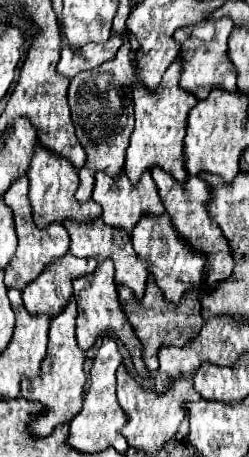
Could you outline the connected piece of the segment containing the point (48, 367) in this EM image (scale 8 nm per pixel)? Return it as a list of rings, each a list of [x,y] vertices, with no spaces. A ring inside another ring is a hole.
[[[70,298],[70,302],[62,308],[62,312],[50,320],[48,352],[46,352],[46,358],[42,360],[40,376],[22,378],[22,382],[20,382],[22,398],[42,402],[48,408],[46,414],[32,420],[28,430],[34,436],[48,436],[48,432],[52,432],[52,428],[56,428],[58,424],[68,422],[80,410],[86,376],[84,376],[84,370],[82,370],[84,352],[78,348],[74,330],[76,330],[76,302],[74,302],[74,298]]]

